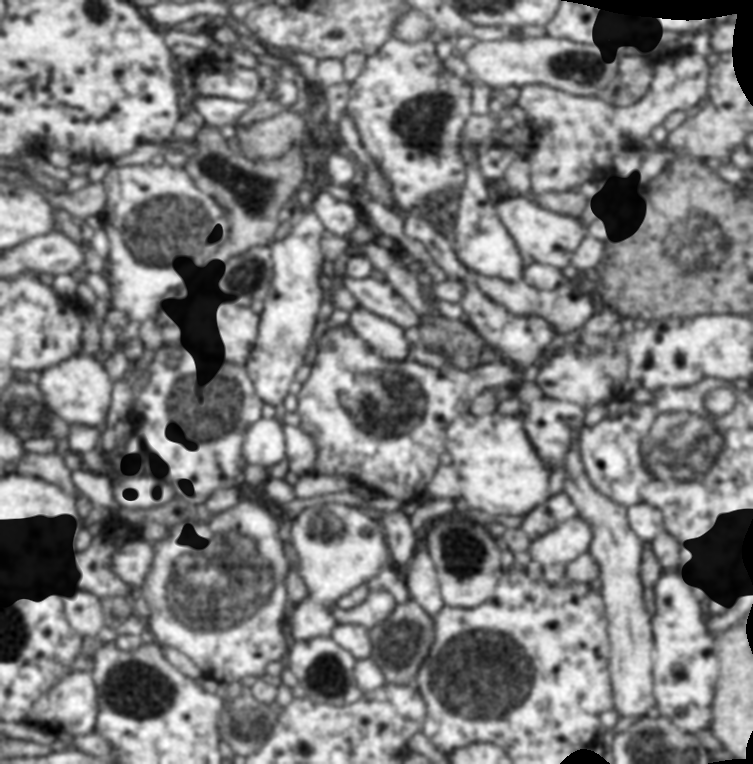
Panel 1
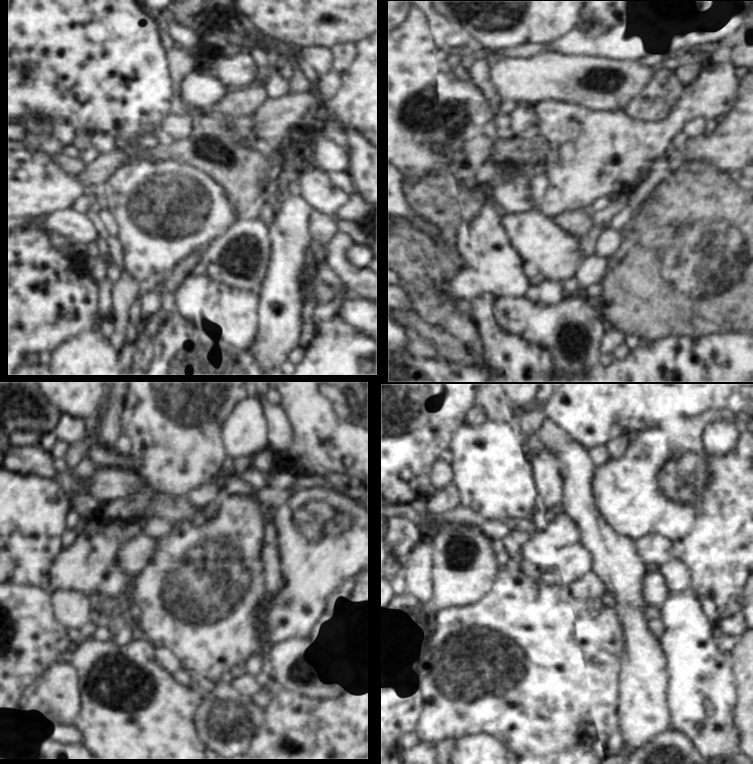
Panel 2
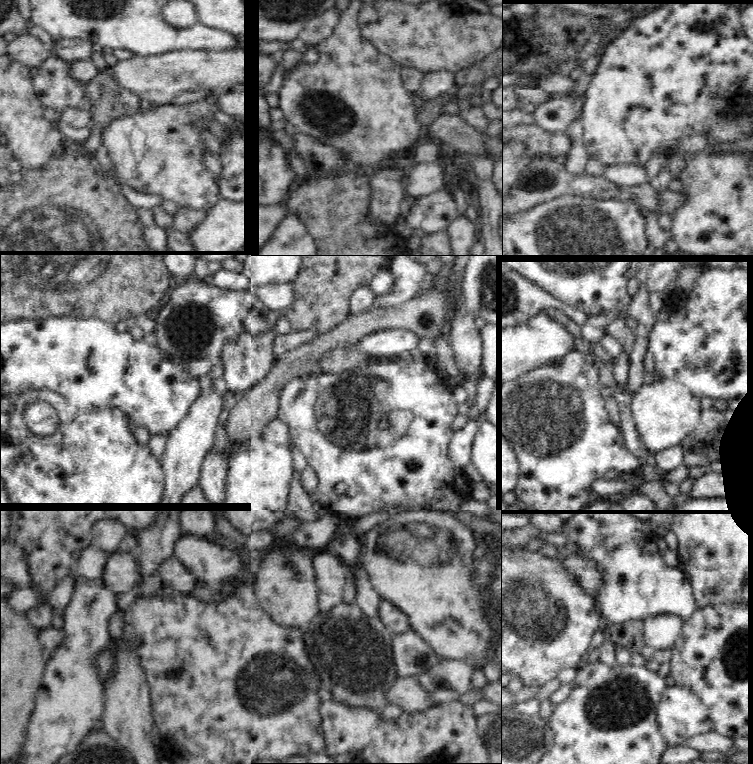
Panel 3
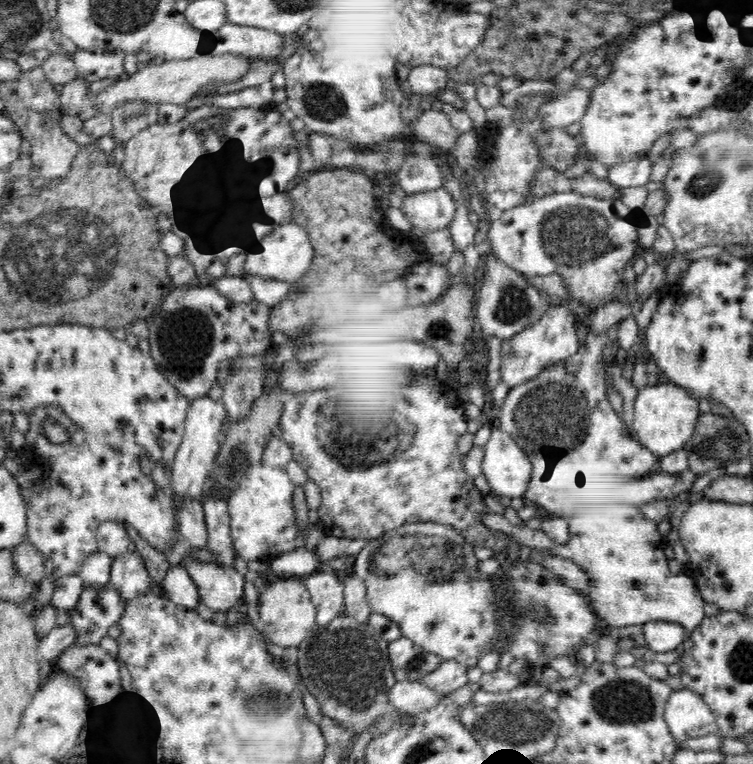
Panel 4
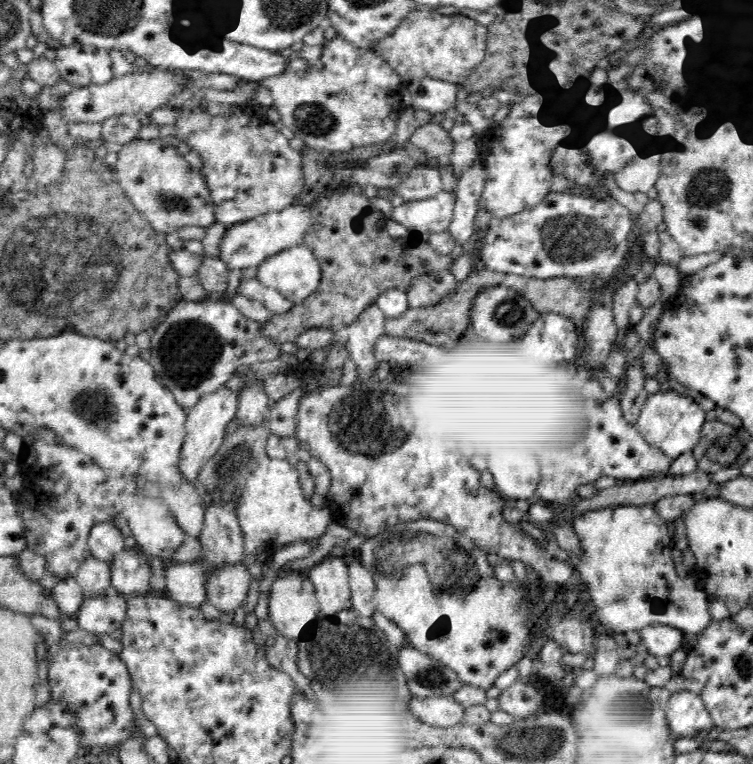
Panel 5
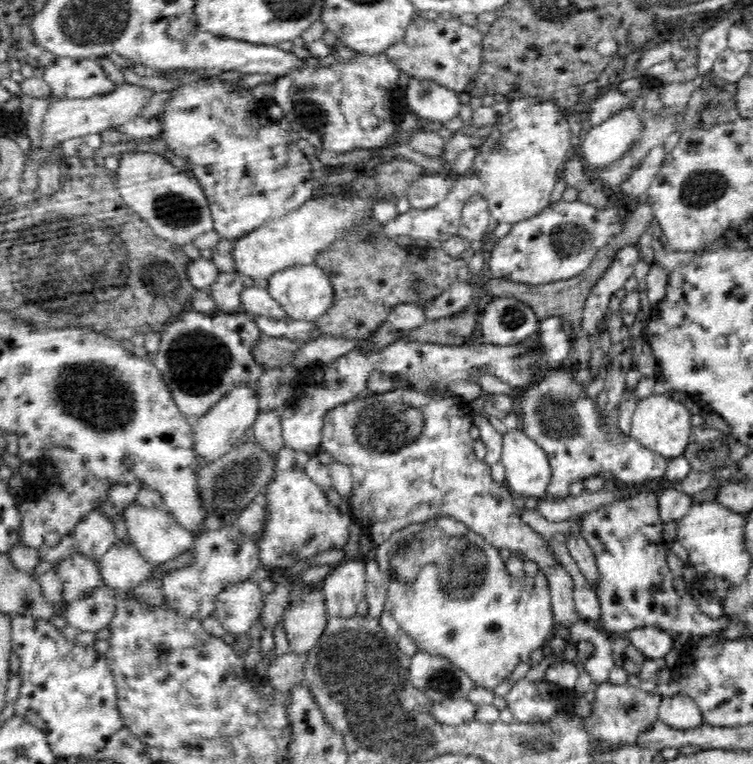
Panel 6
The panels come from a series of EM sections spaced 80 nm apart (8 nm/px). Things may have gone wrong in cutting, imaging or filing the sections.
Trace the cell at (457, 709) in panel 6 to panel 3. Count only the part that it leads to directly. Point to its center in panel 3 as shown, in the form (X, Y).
(407, 693)

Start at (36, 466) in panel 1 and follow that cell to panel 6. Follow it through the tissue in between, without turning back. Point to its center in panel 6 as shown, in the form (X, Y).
(742, 497)

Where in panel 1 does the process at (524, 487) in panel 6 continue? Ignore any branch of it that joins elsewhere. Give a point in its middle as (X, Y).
(263, 442)

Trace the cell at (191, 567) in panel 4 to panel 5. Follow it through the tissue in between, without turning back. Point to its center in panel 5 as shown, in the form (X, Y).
(227, 589)

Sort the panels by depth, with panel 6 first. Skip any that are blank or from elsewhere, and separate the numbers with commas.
6, 5, 4, 3, 2, 1

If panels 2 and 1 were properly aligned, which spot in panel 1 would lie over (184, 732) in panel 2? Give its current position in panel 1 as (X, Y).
(197, 741)

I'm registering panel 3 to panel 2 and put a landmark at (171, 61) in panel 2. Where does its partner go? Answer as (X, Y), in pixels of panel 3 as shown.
(578, 85)

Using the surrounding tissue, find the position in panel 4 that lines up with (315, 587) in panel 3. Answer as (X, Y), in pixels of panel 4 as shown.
(311, 602)

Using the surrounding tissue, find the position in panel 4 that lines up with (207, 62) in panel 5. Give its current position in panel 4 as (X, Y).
(224, 53)

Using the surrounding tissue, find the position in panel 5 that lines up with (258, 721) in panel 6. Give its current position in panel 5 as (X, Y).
(255, 712)

